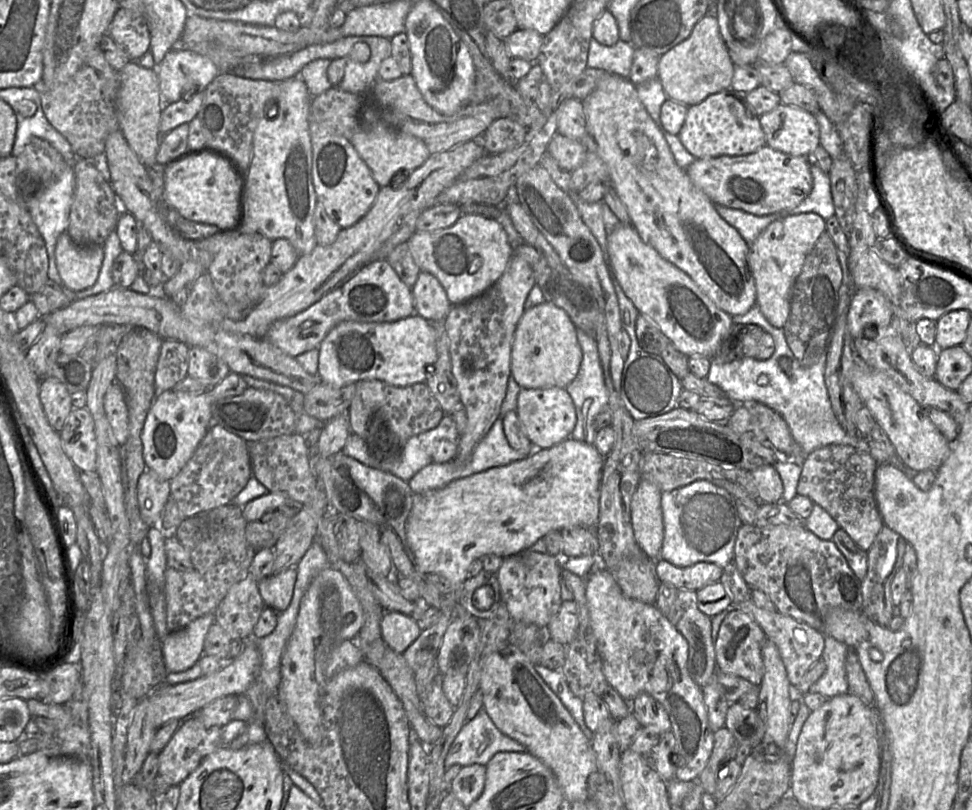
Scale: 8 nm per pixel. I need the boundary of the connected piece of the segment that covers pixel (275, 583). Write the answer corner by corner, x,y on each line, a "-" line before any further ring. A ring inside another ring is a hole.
291,566
281,573
258,581
259,592
266,607
272,608
276,612
288,608
293,596
297,574
297,568

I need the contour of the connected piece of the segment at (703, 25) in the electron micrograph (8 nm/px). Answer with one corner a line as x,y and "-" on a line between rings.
709,12
695,24
685,40
660,56
657,77
667,98
692,106
711,94
731,88
734,68
735,65
719,32
718,19

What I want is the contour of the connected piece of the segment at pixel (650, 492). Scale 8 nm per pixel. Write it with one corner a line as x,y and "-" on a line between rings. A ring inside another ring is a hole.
641,478
630,502
630,517
635,539
651,560
659,560
664,537
661,490

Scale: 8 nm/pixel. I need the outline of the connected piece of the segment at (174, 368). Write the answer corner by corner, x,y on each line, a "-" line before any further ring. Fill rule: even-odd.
163,340
155,373
155,396
172,390
188,375
190,347
177,340

